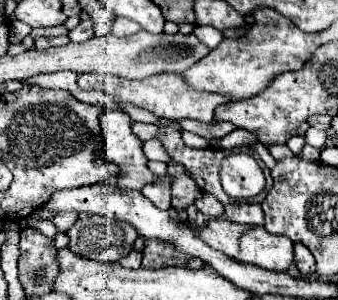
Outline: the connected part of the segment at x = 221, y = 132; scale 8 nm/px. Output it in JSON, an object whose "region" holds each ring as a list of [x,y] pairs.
{"region":[[[185,119],[185,121],[179,121],[179,127],[183,131],[191,131],[191,133],[197,133],[205,139],[219,139],[219,137],[225,137],[229,135],[235,125],[233,123],[227,123],[227,121],[215,121],[215,123],[203,123],[203,121],[193,121],[193,119]]]}

